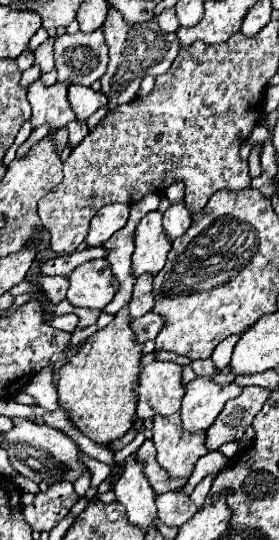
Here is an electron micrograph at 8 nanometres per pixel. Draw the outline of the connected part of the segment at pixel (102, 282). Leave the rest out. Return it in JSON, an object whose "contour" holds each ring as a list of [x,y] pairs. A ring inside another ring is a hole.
{"contour":[[[105,258],[79,264],[79,268],[75,268],[67,278],[67,302],[73,306],[103,310],[115,294],[111,286],[111,276],[113,272]]]}

